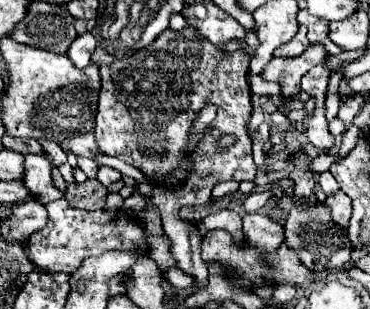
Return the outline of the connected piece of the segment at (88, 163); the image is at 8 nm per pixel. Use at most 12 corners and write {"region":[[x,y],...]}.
{"region":[[77,157],[77,165],[88,178],[96,178],[98,166],[92,158]]}

